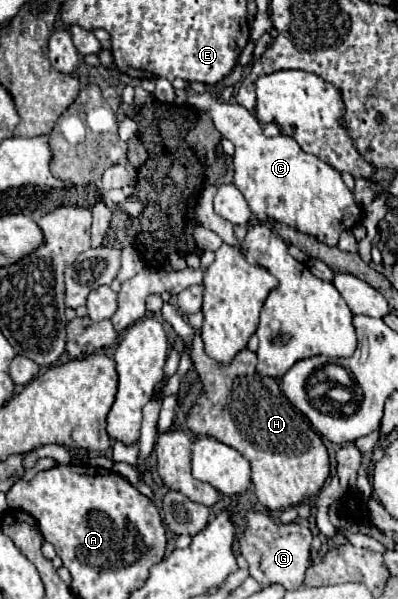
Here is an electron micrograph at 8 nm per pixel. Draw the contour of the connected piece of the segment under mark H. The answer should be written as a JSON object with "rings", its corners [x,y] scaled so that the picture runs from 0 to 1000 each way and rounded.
{"rings":[[[495,553],[480,576],[480,599],[510,639],[510,653],[470,689],[465,713],[500,730],[540,730],[626,766],[641,826],[671,850],[721,850],[726,843],[751,843],[791,830],[827,796],[822,750],[807,730],[781,716],[781,706],[746,689],[706,656],[696,636],[646,623],[646,593],[626,583],[606,583],[575,609],[545,606],[515,593]]]}

